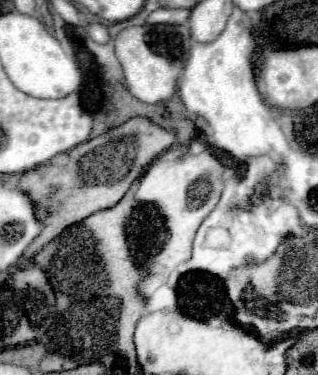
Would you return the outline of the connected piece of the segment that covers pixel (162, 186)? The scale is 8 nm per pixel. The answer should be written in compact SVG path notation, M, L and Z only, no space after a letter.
M212 148L200 152L200 154L184 154L180 158L173 158L178 150L170 150L156 158L148 170L142 174L136 198L140 202L154 204L166 222L166 230L170 232L170 240L166 246L152 258L152 274L140 282L140 294L144 298L150 298L156 288L166 284L170 272L192 254L192 240L202 224L202 220L212 212L212 208L218 204L220 194L224 190L224 172L226 166L216 158Z

